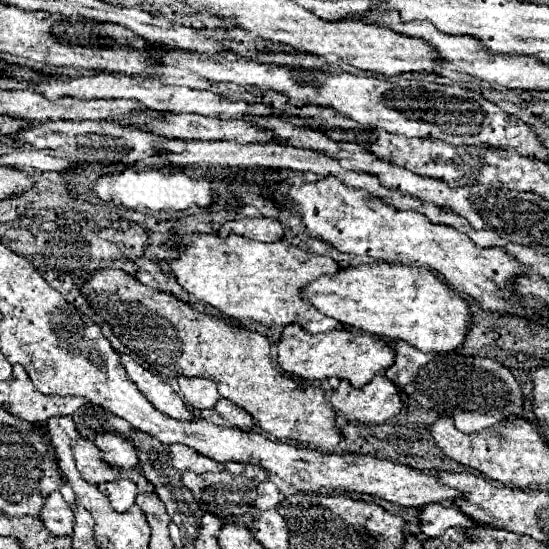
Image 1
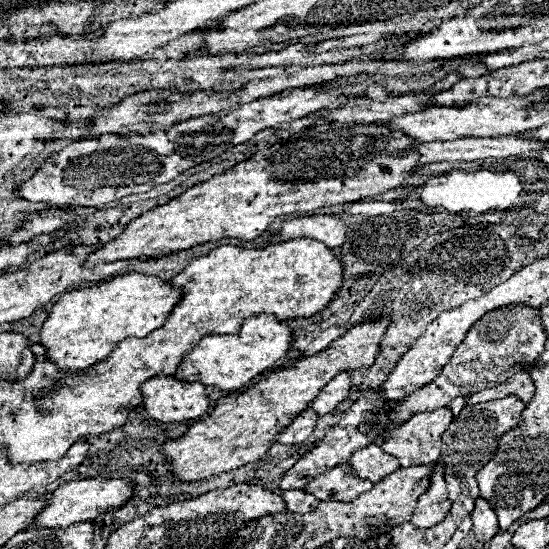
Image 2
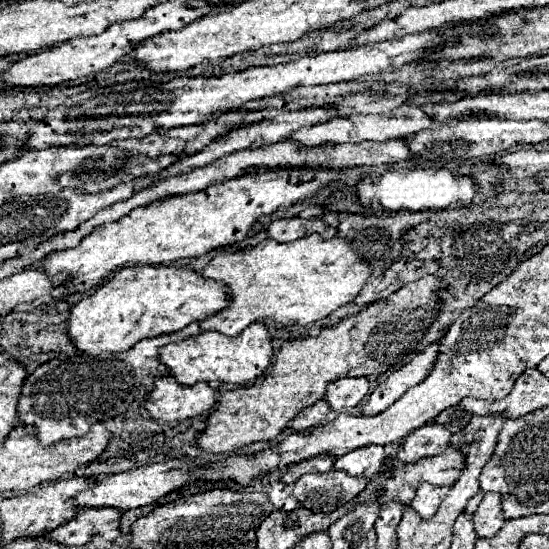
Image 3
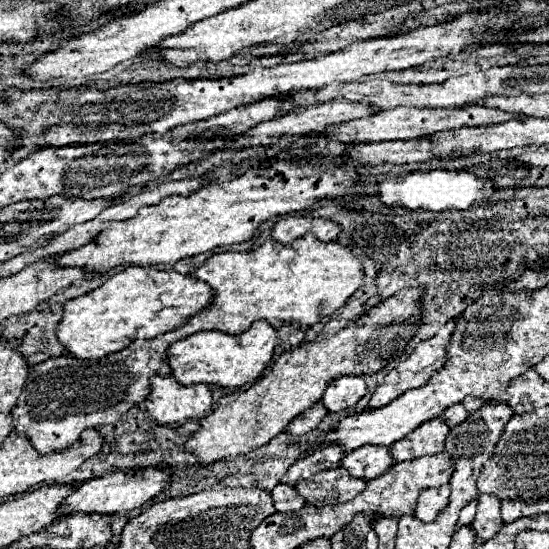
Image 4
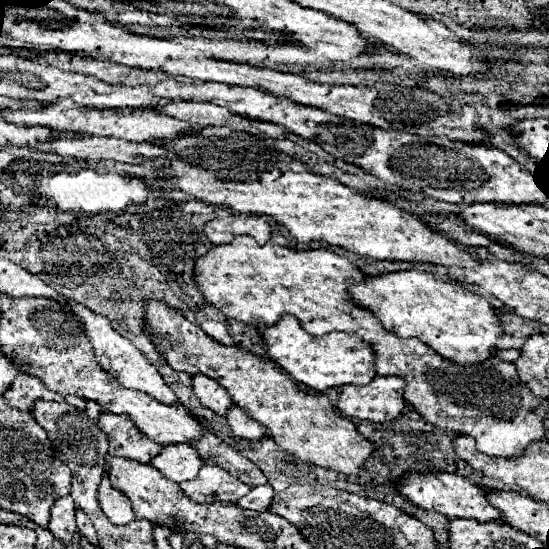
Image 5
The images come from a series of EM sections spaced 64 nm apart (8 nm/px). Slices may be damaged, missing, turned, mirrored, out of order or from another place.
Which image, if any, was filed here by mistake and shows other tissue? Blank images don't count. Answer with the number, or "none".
none

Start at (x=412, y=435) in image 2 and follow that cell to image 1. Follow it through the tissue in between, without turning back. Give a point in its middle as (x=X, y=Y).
(x=121, y=455)

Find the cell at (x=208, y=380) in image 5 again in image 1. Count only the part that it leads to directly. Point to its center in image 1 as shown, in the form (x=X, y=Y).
(x=201, y=394)

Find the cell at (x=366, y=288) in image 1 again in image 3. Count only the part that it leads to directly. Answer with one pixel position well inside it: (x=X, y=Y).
(x=138, y=302)

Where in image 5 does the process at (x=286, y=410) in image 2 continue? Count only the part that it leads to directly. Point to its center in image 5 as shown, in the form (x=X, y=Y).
(x=302, y=423)

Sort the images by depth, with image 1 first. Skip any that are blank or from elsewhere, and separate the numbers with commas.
1, 3, 4, 5, 2

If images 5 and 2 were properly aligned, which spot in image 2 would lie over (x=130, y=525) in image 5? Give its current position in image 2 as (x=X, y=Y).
(x=418, y=525)

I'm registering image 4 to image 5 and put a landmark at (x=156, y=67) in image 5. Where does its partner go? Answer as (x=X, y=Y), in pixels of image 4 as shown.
(x=392, y=67)

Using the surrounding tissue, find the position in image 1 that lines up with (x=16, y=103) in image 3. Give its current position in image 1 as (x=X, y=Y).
(x=532, y=103)

